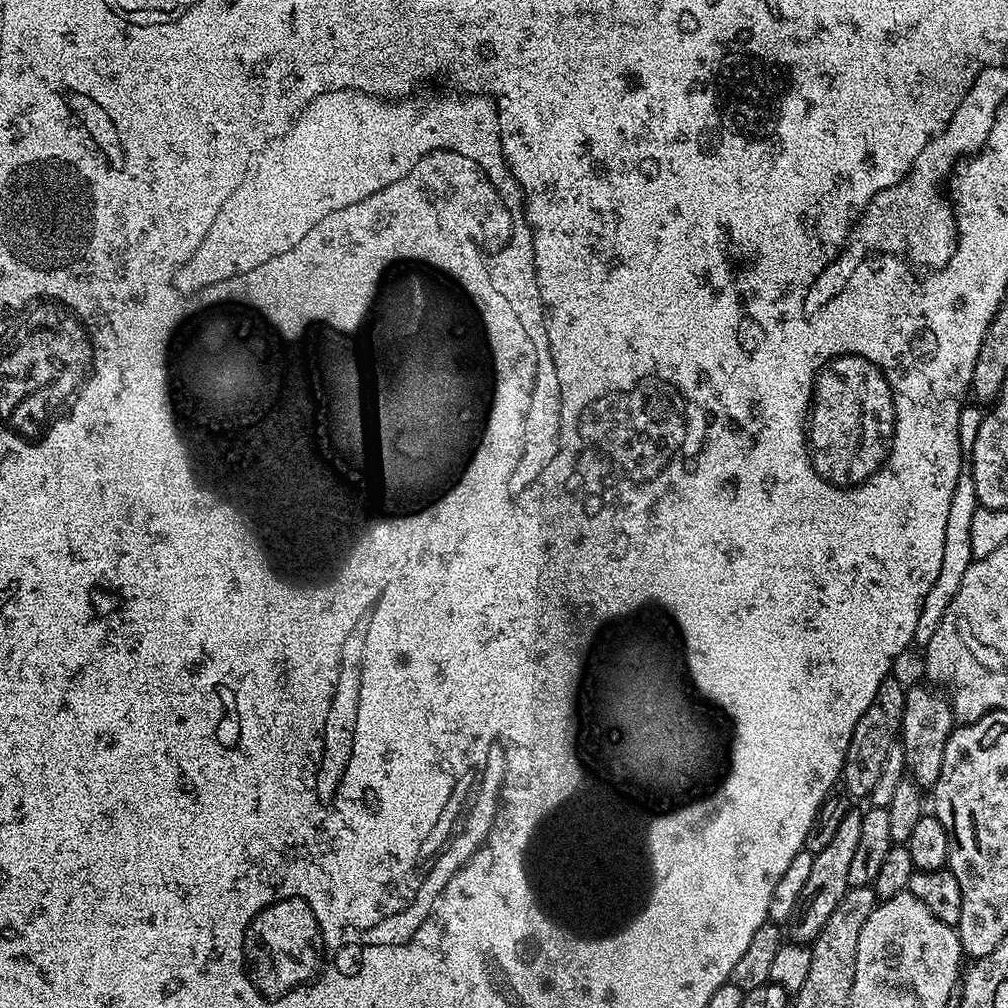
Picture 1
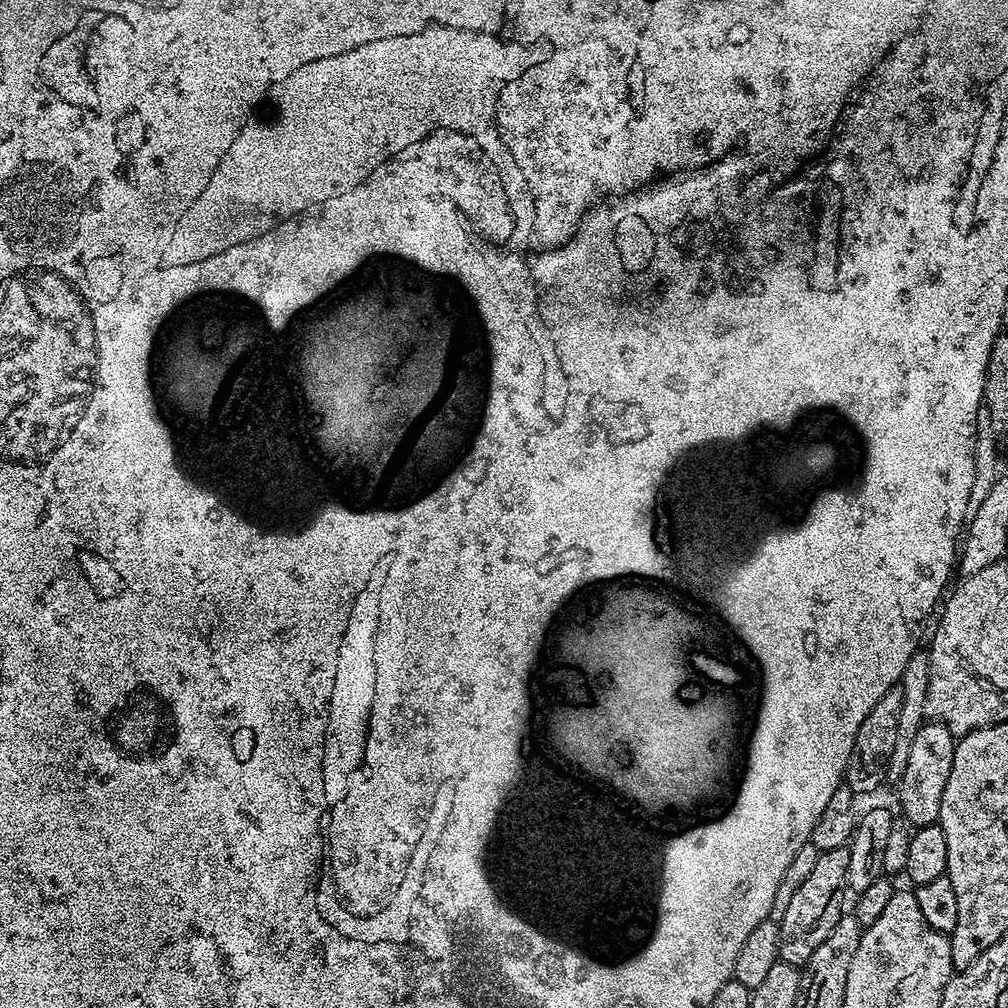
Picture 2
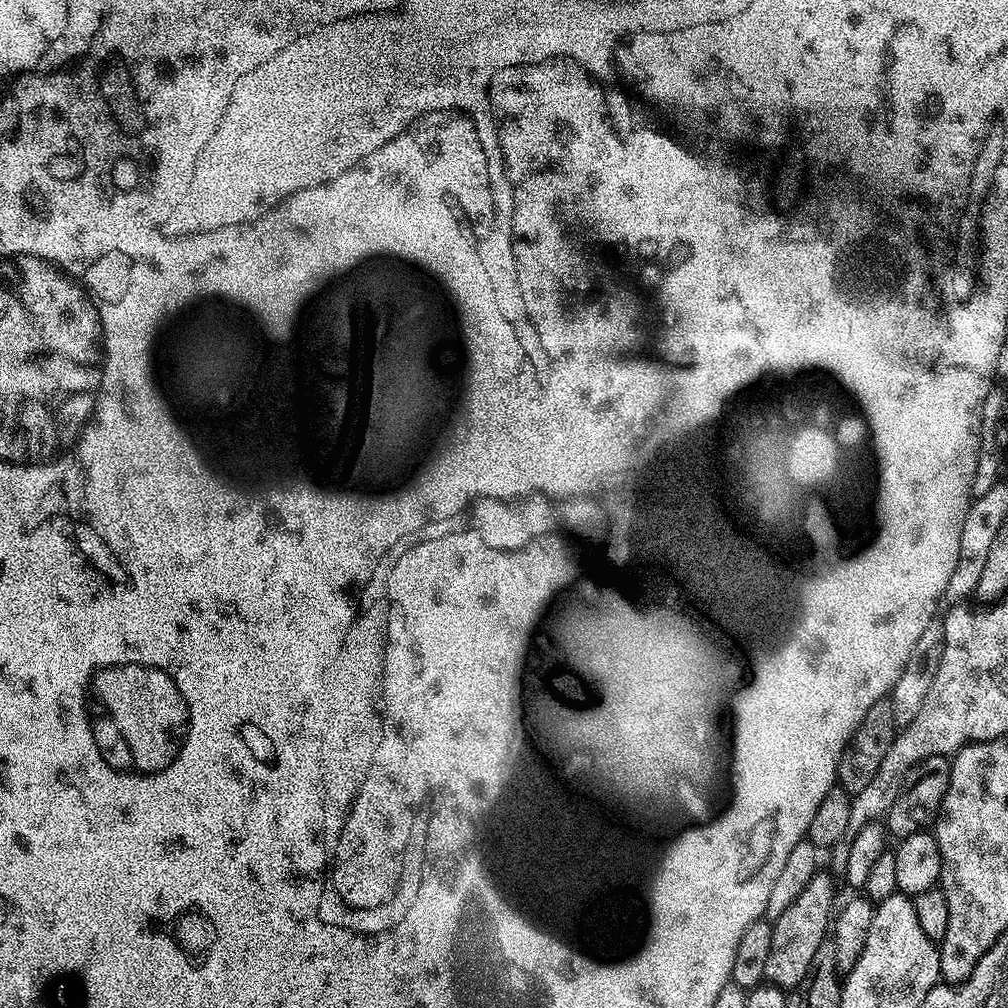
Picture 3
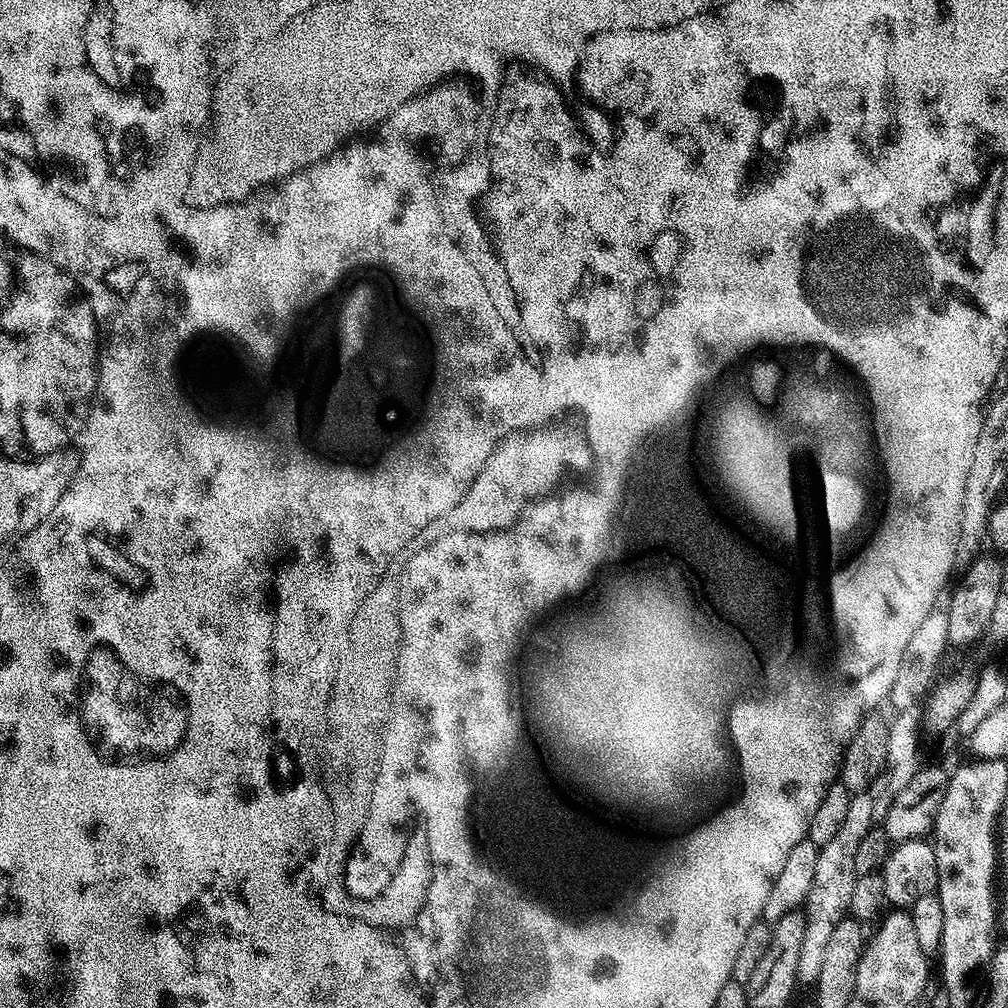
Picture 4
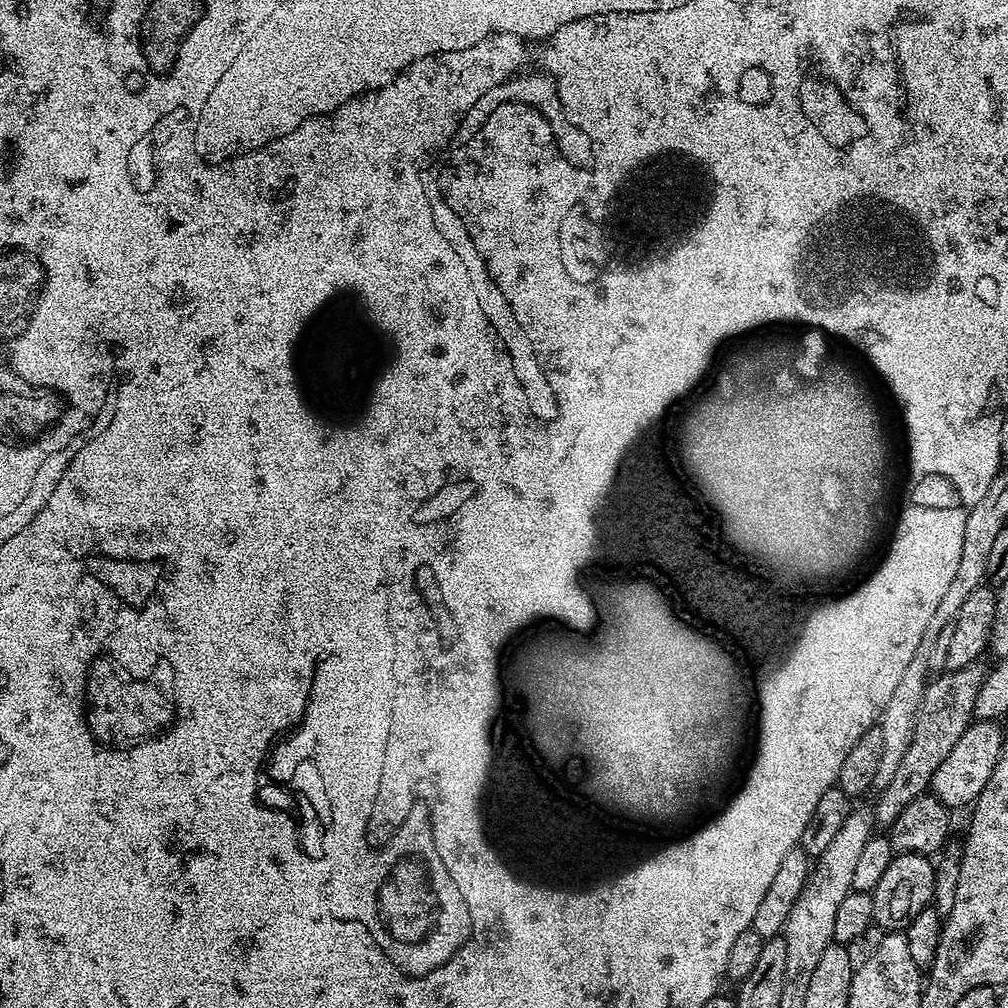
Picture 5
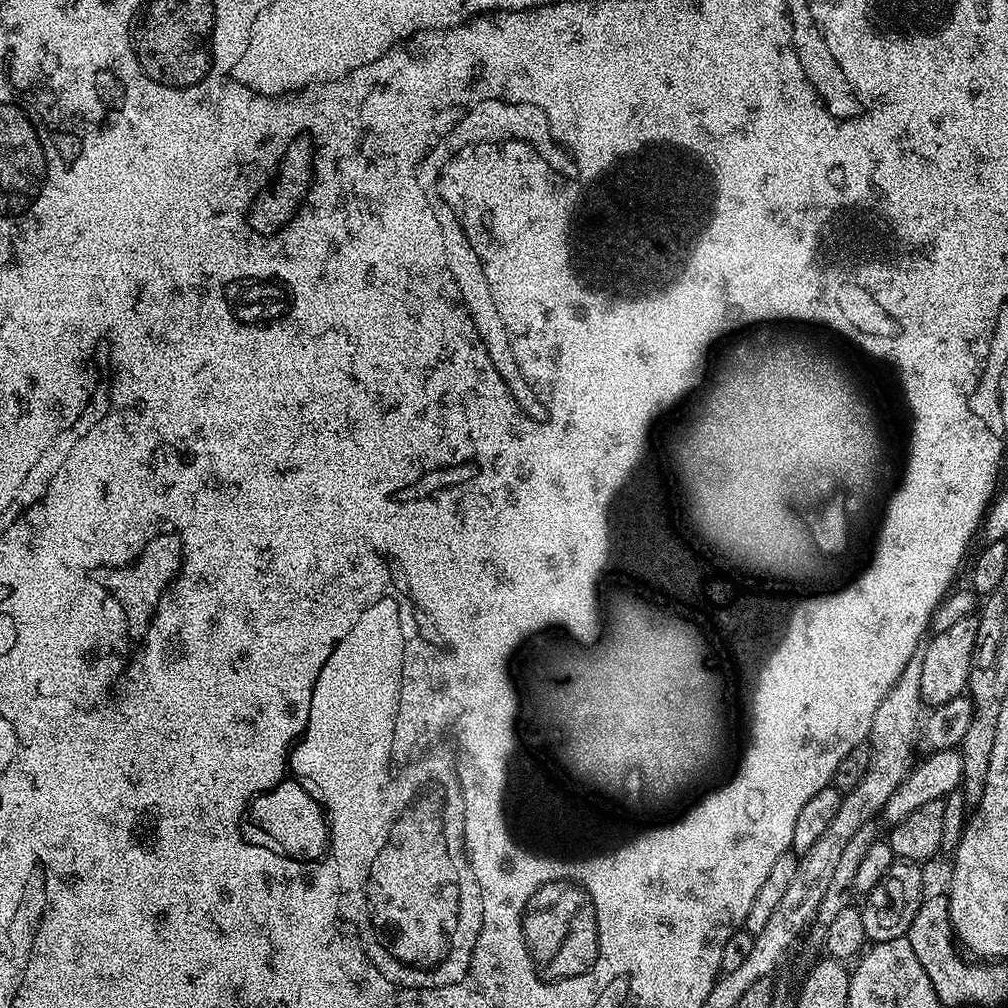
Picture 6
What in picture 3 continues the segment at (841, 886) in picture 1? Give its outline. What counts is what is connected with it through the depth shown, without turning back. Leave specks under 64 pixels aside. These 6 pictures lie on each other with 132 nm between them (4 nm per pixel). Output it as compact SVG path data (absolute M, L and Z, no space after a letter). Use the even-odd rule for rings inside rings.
M824 870L817 872L810 886L806 886L806 890L802 890L796 901L783 912L782 918L778 918L772 924L770 955L764 975L767 983L775 984L776 987L785 990L797 988L806 978L818 946L822 946L822 942L829 935L830 921L833 919L837 900L836 888L826 872Z

